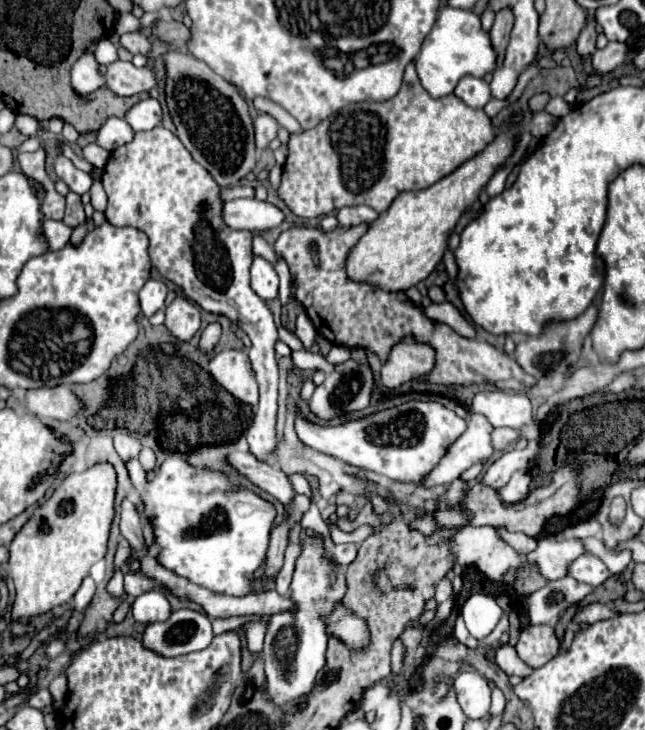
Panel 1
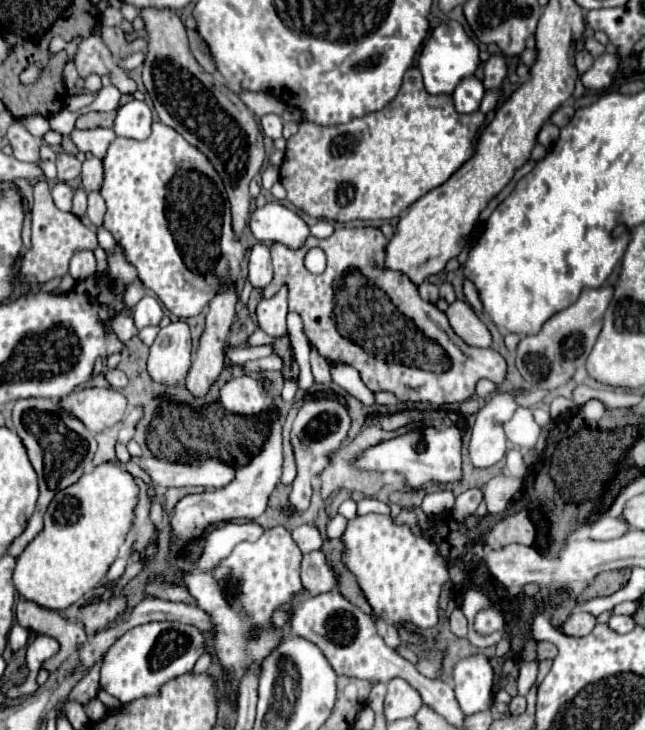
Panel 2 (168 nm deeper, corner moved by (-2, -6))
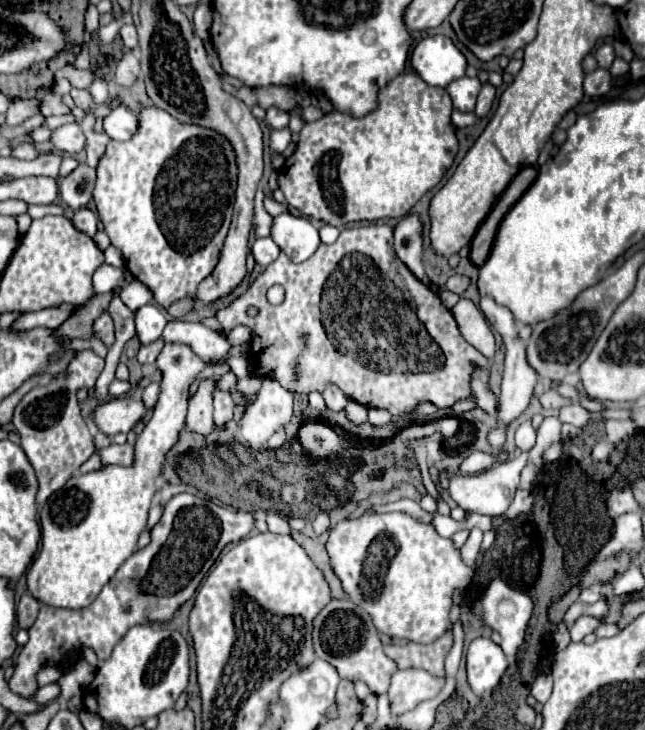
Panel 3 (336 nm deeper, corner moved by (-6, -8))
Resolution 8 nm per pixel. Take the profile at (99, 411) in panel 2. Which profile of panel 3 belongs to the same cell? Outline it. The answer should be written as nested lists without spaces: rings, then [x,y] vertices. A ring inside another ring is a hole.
[[[131,396],[113,398],[97,406],[95,410],[95,424],[105,434],[127,434],[135,428],[135,424],[147,414],[145,404],[133,400]]]

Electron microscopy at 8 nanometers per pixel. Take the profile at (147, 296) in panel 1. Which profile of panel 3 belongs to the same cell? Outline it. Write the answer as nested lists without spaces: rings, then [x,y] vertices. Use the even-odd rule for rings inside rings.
[[[145,304],[143,308],[139,308],[135,312],[135,330],[137,330],[137,338],[143,346],[159,340],[165,324],[167,324],[167,320],[155,304]]]

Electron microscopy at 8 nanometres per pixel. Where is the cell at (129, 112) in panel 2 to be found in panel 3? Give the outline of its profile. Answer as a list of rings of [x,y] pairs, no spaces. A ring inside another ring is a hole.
[[[119,106],[103,118],[103,130],[113,140],[129,140],[129,136],[137,132],[137,114]]]

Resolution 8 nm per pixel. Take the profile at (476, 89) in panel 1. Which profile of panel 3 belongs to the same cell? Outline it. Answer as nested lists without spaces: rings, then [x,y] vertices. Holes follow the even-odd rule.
[[[459,78],[459,80],[453,80],[447,88],[445,88],[453,100],[453,108],[461,110],[461,112],[473,112],[475,108],[475,100],[477,100],[477,94],[481,90],[481,82],[479,78]]]

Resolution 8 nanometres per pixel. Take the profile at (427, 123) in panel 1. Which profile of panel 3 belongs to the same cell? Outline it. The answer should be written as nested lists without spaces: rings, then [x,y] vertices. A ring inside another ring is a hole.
[[[399,74],[377,94],[377,108],[361,118],[345,112],[329,112],[317,122],[307,122],[299,134],[295,152],[279,168],[279,190],[285,202],[301,214],[321,220],[325,224],[343,228],[347,222],[403,218],[411,206],[431,188],[435,188],[443,174],[451,168],[457,156],[457,136],[451,128],[451,98],[445,88],[425,84],[417,74]]]

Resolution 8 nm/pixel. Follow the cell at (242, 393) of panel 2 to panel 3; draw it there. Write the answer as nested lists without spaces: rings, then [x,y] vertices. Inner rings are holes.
[[[263,380],[257,400],[245,408],[239,422],[237,438],[243,444],[265,444],[279,428],[285,428],[293,416],[293,394],[281,388],[275,380]]]

